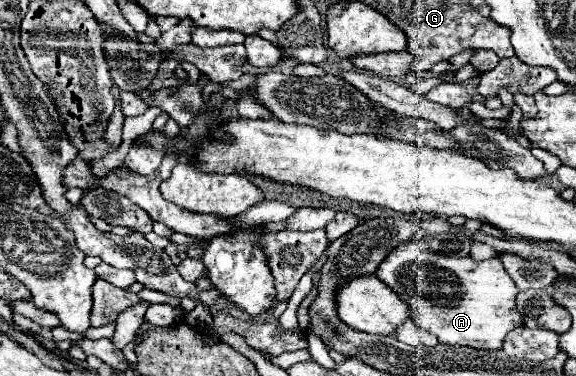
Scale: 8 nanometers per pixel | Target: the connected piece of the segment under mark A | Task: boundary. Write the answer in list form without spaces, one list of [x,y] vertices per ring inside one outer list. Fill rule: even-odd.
[[[419,239],[399,243],[377,267],[375,275],[389,285],[407,305],[419,327],[437,335],[445,345],[467,345],[483,351],[499,351],[509,331],[521,327],[515,309],[515,287],[499,257],[473,261],[471,257],[445,257],[419,251]]]

